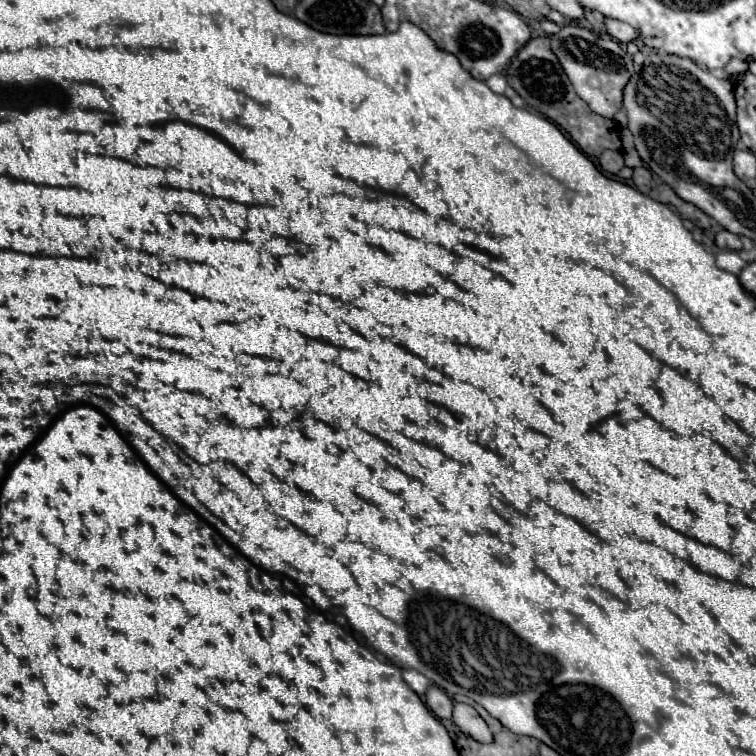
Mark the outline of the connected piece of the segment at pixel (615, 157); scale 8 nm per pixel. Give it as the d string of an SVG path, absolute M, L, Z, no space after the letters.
M615 150L603 152L603 154L599 156L599 164L601 164L601 168L603 168L605 172L609 172L609 174L617 174L617 172L625 166L623 154L621 154L621 152L615 152Z

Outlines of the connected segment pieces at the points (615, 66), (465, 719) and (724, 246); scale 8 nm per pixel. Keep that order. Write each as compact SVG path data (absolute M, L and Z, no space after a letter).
M563 26L559 34L551 36L551 48L559 56L575 92L593 112L613 118L619 110L623 110L623 90L635 74L633 56L627 54L623 44L611 38L601 38L593 30L581 26Z
M455 702L453 720L461 728L461 732L473 736L475 740L479 740L479 742L491 742L493 740L493 736L489 732L489 726L485 724L485 720L477 714L477 710L473 706Z
M721 230L717 236L715 236L715 244L721 248L721 250L741 250L743 244L741 244L741 238L733 232L727 232L727 230Z

